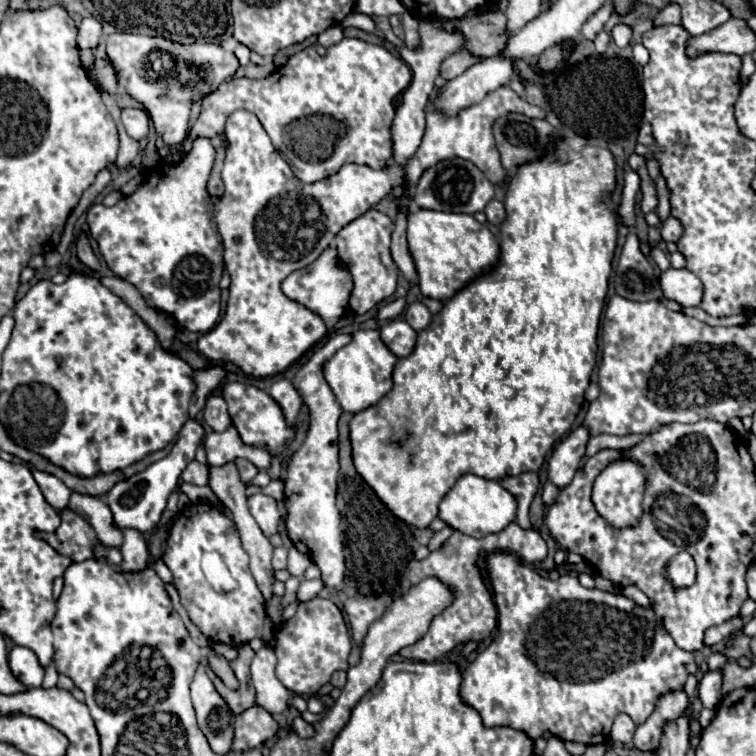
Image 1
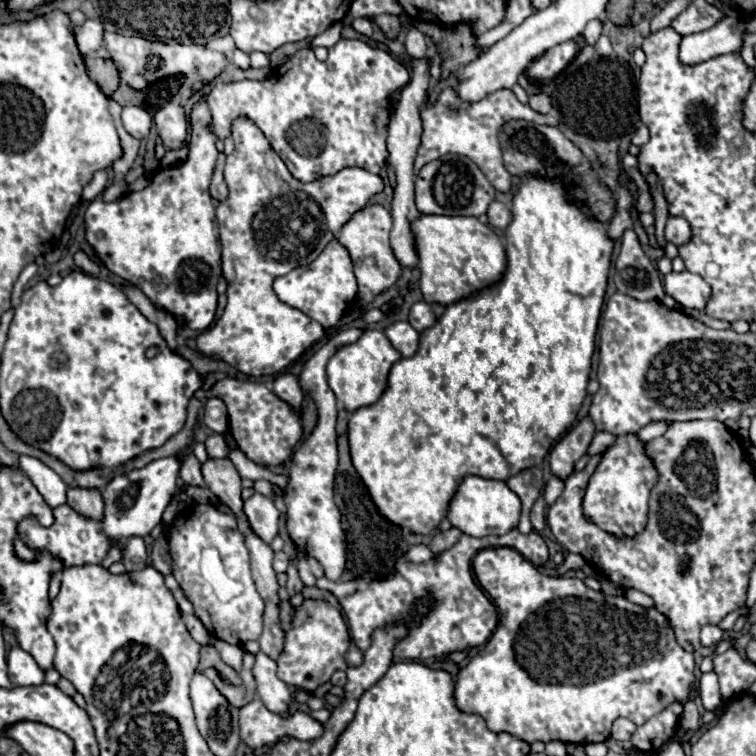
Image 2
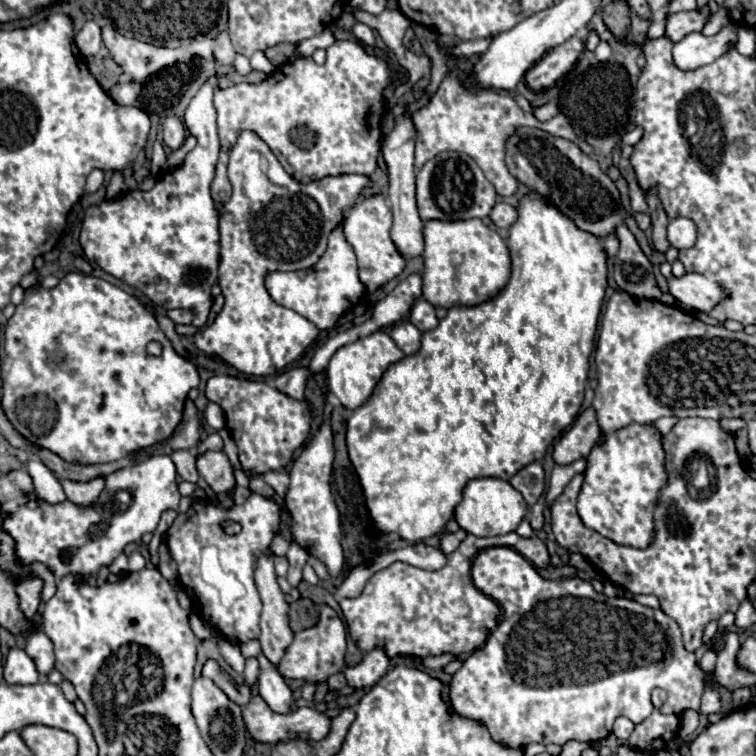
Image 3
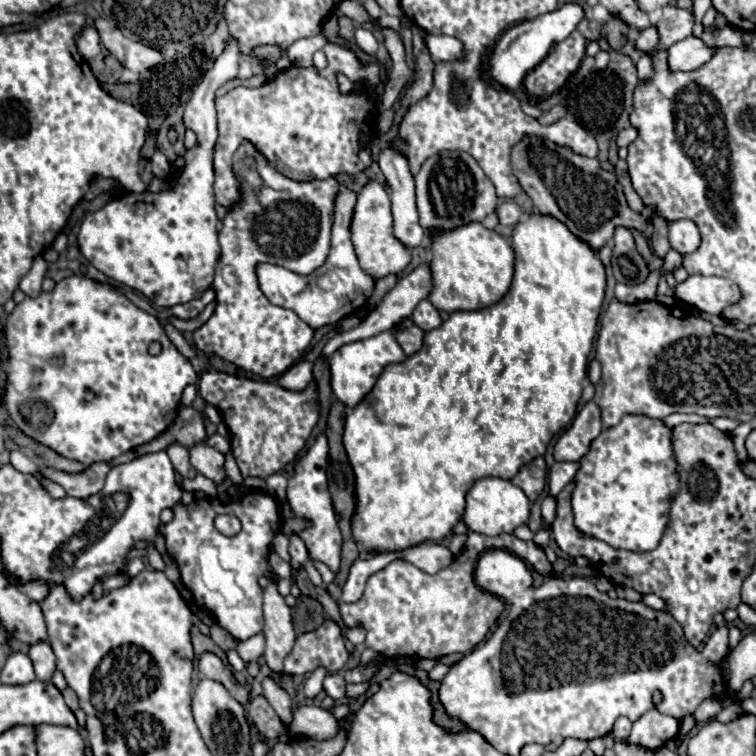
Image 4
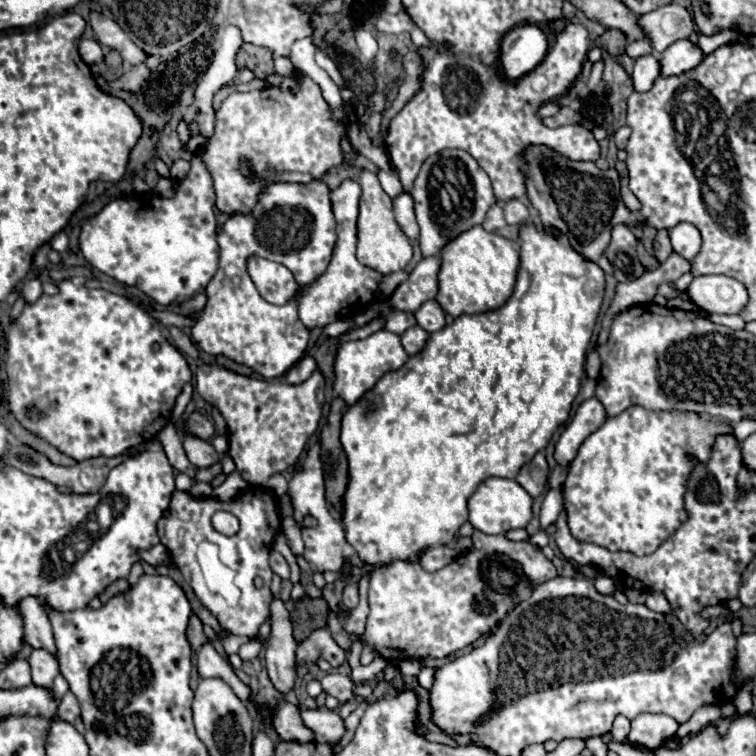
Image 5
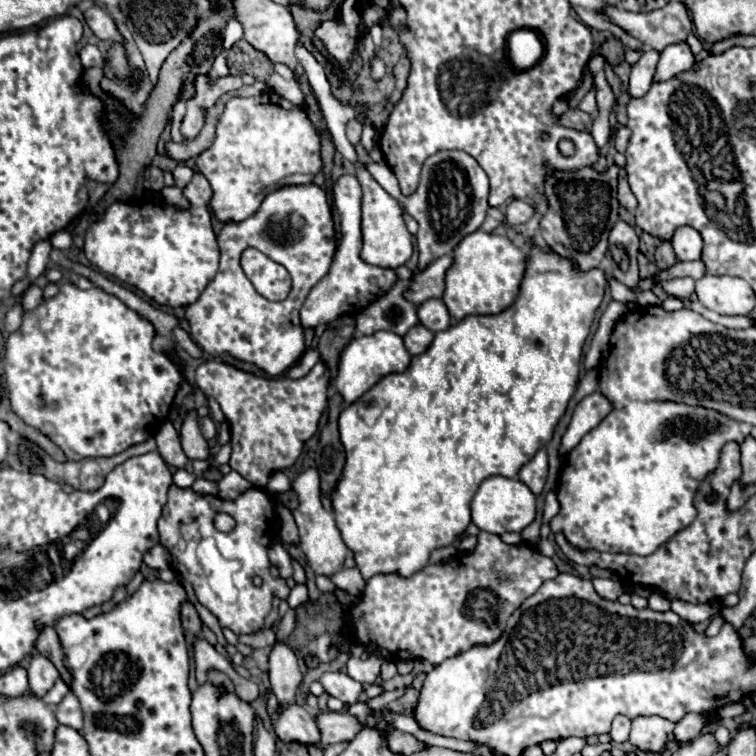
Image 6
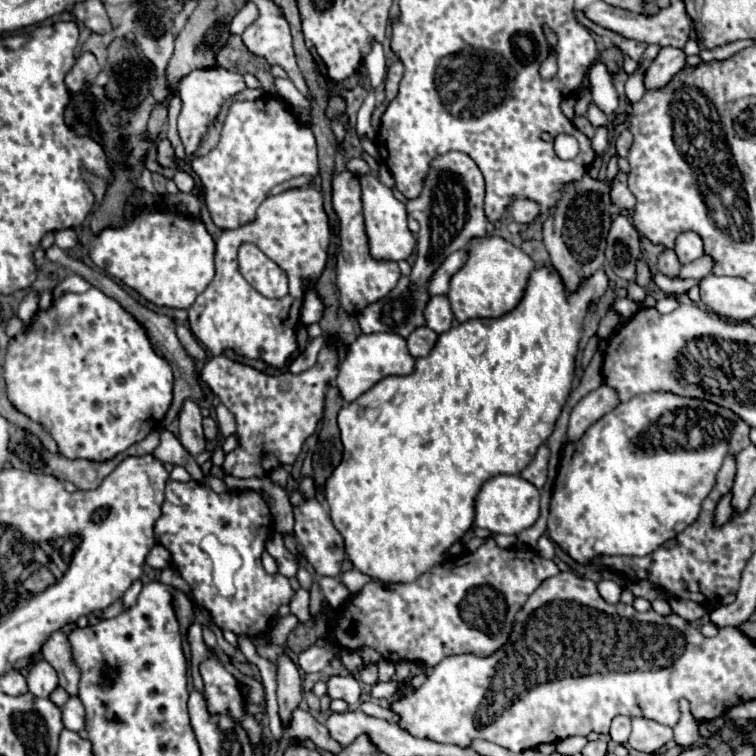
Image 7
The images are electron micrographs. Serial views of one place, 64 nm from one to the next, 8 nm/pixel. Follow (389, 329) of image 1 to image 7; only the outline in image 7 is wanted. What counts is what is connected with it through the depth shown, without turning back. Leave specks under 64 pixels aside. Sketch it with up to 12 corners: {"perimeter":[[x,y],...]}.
{"perimeter":[[426,326],[408,336],[408,350],[414,358],[434,348],[438,334]]}

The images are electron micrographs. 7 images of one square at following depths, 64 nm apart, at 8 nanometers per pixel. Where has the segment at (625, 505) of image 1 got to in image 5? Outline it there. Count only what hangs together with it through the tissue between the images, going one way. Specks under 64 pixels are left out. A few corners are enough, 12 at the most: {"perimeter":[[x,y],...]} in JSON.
{"perimeter":[[628,408],[564,482],[572,536],[652,554],[716,434]]}

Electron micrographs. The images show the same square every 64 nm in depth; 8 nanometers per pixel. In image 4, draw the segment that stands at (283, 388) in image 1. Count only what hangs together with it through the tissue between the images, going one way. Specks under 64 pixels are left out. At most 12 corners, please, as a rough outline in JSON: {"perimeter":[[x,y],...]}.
{"perimeter":[[298,362],[280,374],[278,384],[304,392],[312,380],[312,364]]}

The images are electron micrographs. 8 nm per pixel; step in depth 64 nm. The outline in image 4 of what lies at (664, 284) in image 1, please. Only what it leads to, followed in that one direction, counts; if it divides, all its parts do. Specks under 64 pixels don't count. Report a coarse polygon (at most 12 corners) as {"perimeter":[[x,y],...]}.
{"perimeter":[[688,276],[674,296],[706,314],[740,300],[718,276]]}

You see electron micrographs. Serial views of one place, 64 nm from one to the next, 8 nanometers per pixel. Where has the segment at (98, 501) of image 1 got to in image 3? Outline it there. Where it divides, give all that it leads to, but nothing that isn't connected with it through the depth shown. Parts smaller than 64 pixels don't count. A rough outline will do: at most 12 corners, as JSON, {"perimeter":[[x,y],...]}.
{"perimeter":[[104,478],[76,484],[60,480],[66,498],[80,506],[94,506],[104,490]]}

